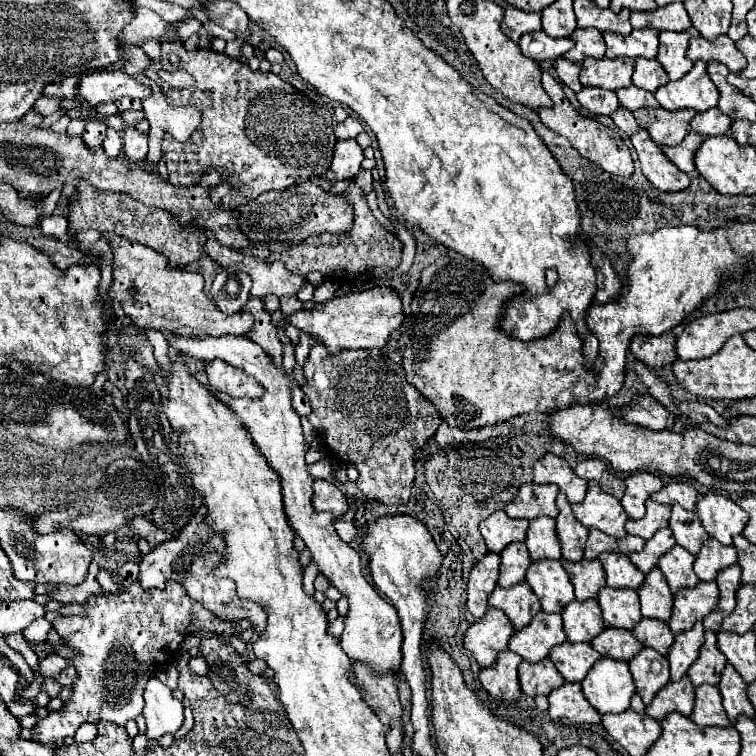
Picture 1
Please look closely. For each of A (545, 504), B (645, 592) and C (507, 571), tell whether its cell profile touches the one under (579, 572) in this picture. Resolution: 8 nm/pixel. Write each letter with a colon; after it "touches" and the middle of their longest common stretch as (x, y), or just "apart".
A: apart
B: apart
C: apart

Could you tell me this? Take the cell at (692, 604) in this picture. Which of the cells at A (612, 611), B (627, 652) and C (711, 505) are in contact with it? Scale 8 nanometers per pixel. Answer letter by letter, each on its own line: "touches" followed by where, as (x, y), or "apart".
A: apart
B: apart
C: apart

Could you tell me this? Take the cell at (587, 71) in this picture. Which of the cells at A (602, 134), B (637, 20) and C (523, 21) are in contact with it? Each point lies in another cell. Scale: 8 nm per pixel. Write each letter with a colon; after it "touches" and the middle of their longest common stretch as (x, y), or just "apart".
A: apart
B: apart
C: apart

